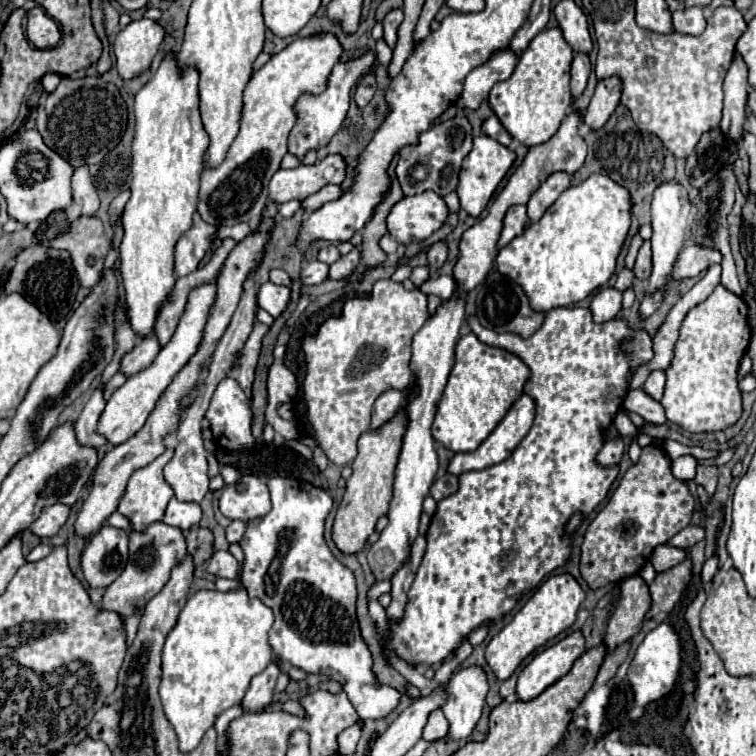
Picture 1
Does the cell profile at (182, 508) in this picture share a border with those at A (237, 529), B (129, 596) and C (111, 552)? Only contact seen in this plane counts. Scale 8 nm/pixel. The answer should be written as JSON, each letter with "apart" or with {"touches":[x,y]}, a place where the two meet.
{"A":"apart","B":{"touches":[172,526]},"C":"apart"}

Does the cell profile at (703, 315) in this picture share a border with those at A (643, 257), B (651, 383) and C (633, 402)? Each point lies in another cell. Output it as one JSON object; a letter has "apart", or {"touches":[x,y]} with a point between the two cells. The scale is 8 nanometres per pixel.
{"A":"apart","B":{"touches":[664,385]},"C":{"touches":[664,411]}}

